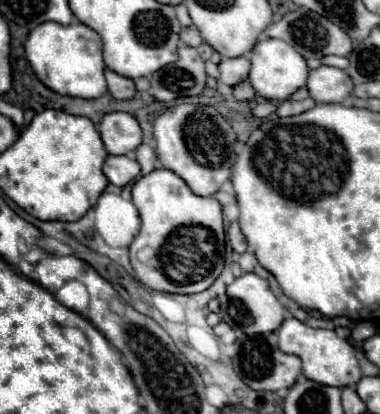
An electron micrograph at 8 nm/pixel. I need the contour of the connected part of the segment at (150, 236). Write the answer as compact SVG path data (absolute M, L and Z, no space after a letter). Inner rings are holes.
M166 168L154 170L148 176L140 176L132 184L132 202L138 208L142 220L142 230L130 244L130 262L136 278L150 290L170 294L196 294L210 288L224 268L224 226L220 202L214 196L196 196L178 174ZM144 248L154 250L154 260L138 260L136 254Z

